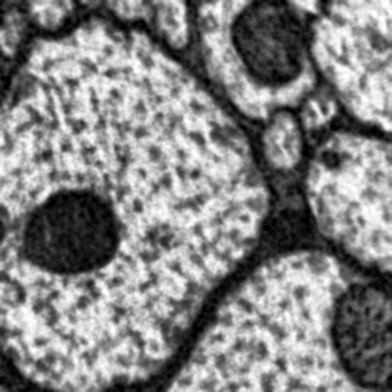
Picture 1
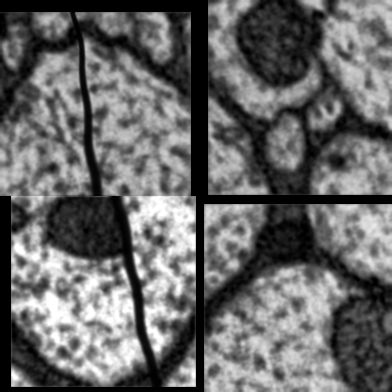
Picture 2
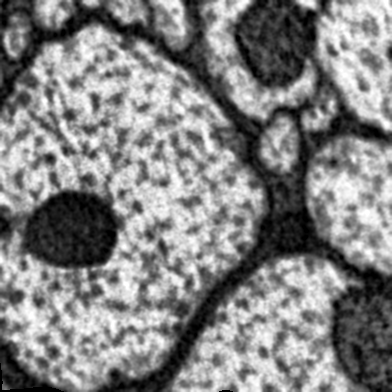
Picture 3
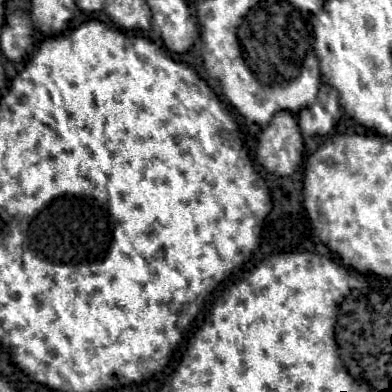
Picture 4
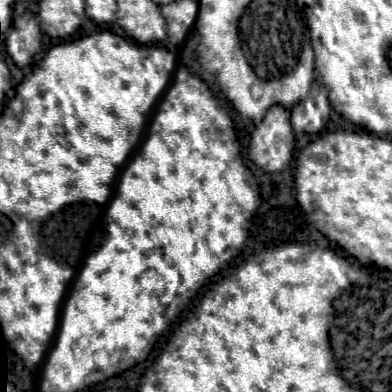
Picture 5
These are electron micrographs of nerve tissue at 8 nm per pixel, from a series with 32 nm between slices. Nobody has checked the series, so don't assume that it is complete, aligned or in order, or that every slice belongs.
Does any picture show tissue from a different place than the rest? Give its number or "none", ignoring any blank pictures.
none

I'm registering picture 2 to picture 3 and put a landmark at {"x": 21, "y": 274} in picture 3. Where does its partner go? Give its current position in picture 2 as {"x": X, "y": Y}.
{"x": 43, "y": 265}

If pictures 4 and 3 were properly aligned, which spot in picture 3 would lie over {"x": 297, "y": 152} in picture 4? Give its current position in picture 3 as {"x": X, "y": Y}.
{"x": 297, "y": 152}

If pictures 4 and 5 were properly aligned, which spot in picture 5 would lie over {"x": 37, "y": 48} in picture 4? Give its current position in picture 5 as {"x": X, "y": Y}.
{"x": 45, "y": 51}

